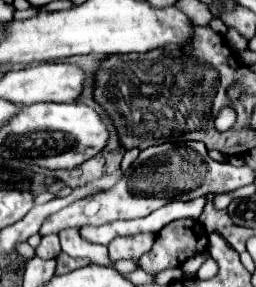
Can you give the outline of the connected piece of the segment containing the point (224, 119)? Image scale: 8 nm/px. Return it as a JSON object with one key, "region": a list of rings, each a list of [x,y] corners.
{"region":[[[222,107],[220,113],[216,115],[215,126],[219,131],[225,131],[231,128],[235,121],[236,114],[233,108],[226,109],[226,107]]]}

